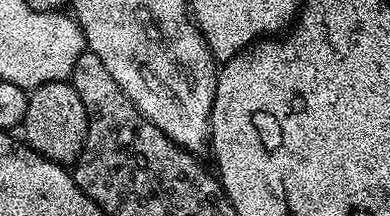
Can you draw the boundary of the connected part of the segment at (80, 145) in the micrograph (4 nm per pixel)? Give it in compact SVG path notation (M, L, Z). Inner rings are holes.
M59 80L31 89L26 106L26 118L22 125L23 143L40 156L53 160L55 164L75 165L80 159L88 133L86 106L78 98L78 90L68 80Z

